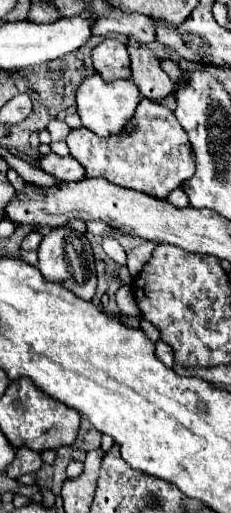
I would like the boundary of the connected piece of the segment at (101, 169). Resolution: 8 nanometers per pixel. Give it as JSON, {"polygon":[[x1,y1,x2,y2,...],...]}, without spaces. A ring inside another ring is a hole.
{"polygon":[[148,98,140,100,132,120,120,134,98,138,92,130,78,128,70,130,66,144,70,156,86,168,88,178,100,176,112,184,134,188,156,198,166,198,172,190,182,188,184,182,190,180,196,172,196,162,186,130,180,126,172,110]]}

